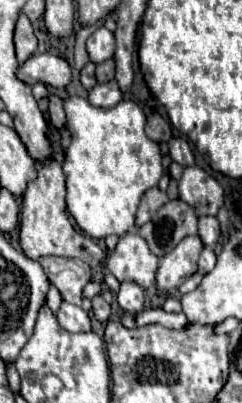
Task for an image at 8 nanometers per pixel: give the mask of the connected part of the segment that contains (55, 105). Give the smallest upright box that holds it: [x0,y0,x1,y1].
[48,94,66,128]

